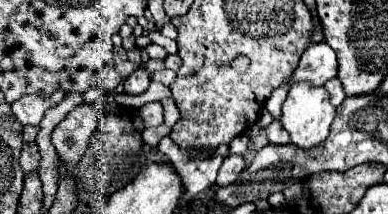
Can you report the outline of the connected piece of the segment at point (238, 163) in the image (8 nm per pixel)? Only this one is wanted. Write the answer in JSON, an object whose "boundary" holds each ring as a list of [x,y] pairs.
{"boundary":[[[229,155],[229,157],[225,157],[225,161],[223,161],[221,169],[219,169],[219,175],[217,175],[217,185],[219,187],[231,185],[237,179],[237,175],[245,169],[245,165],[247,163],[245,163],[243,155]]]}

